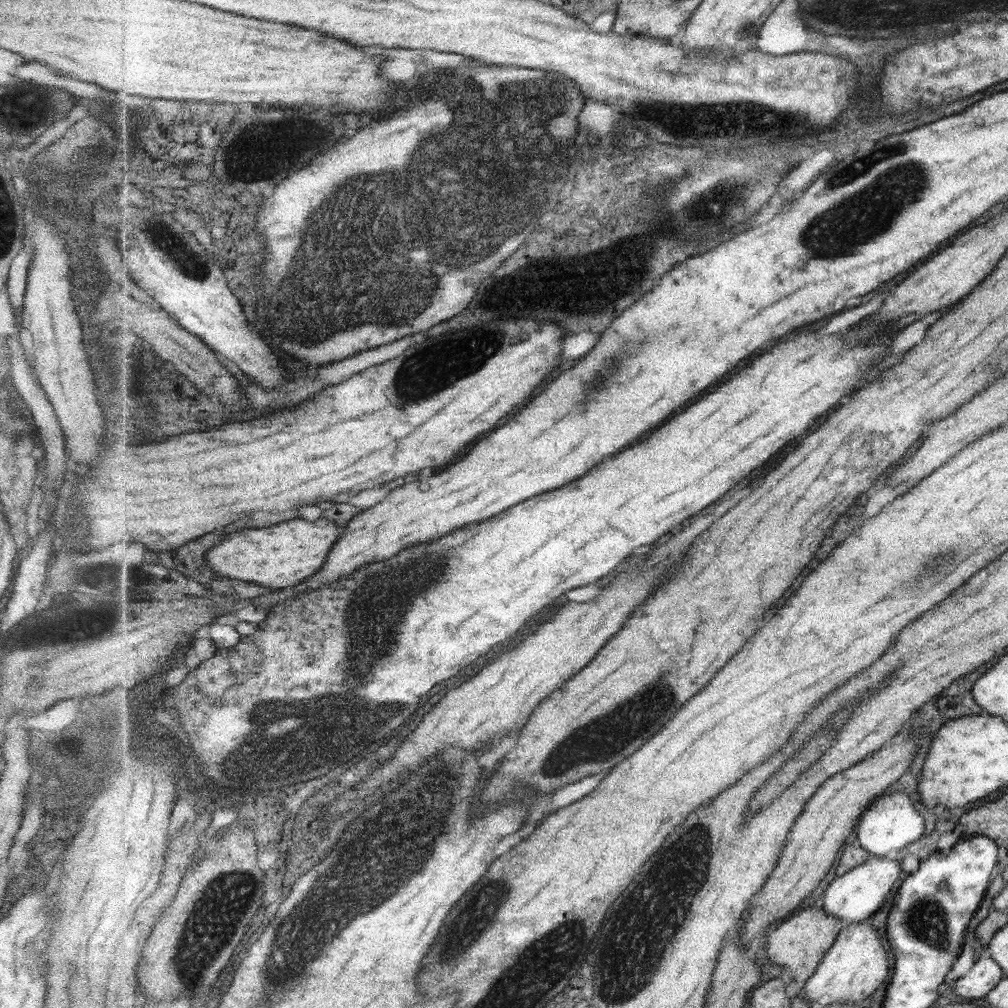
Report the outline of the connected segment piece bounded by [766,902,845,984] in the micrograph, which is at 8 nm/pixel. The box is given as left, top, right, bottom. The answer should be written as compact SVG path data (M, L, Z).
M817 902L802 912L795 913L787 920L781 920L778 927L768 935L766 954L770 962L787 966L791 970L791 980L808 983L808 980L816 974L824 956L829 949L836 944L837 938L844 929L845 921L829 915L824 906Z

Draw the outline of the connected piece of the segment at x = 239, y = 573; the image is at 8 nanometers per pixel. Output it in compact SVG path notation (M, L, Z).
M297 518L271 528L251 528L235 532L219 546L215 546L207 554L207 564L215 572L221 572L223 576L229 578L271 588L289 588L315 576L325 566L331 548L335 546L343 532L345 528L329 518L321 518L317 522Z

